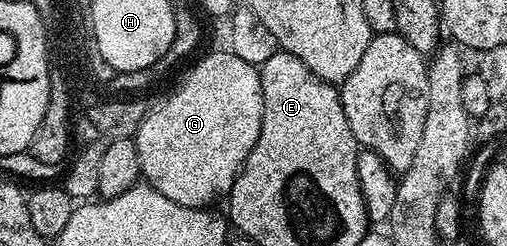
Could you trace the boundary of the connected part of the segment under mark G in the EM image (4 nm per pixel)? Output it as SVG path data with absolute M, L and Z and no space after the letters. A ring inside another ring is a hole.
M233 53L220 54L220 57L201 63L184 89L180 93L169 94L166 99L162 106L154 105L148 111L135 135L144 181L167 196L167 200L175 200L175 204L196 210L212 207L212 202L220 198L221 201L228 199L237 173L259 140L263 120L260 69Z

